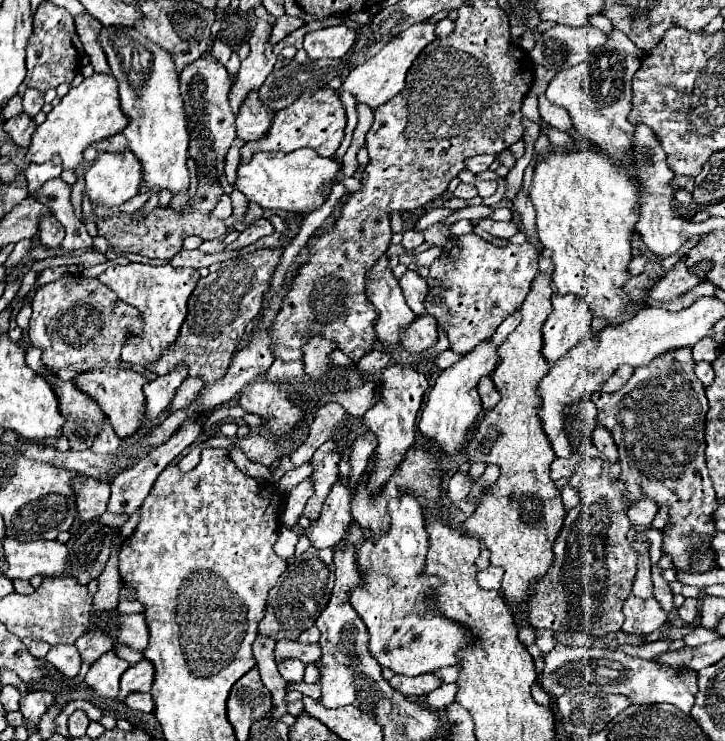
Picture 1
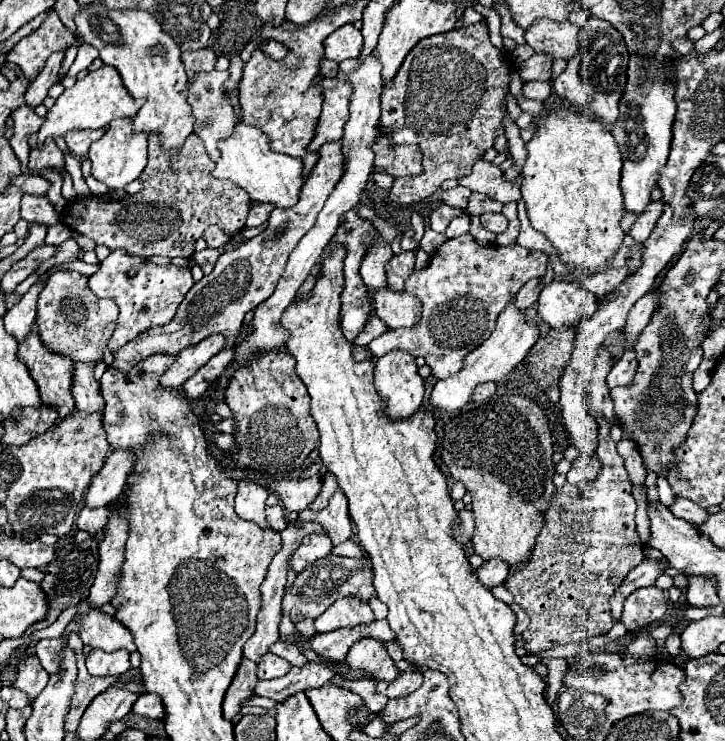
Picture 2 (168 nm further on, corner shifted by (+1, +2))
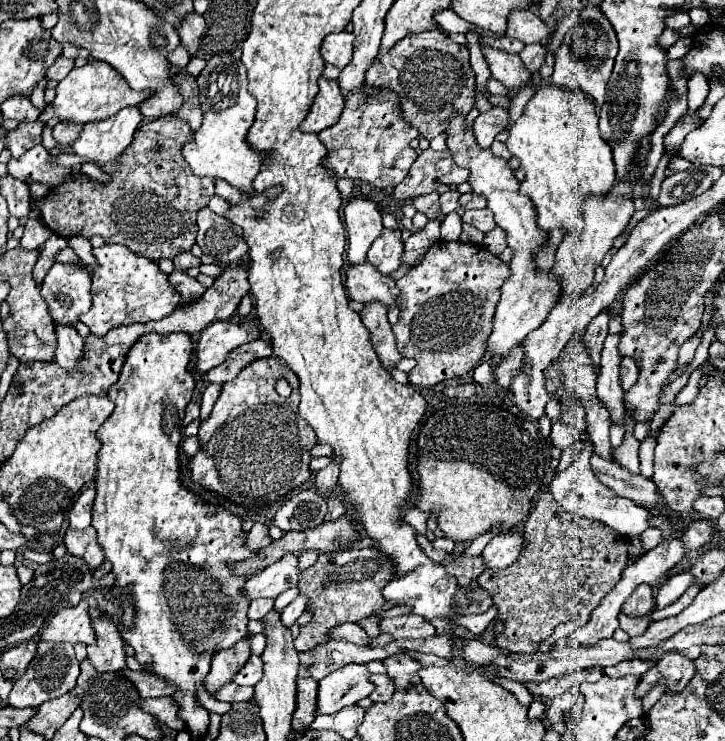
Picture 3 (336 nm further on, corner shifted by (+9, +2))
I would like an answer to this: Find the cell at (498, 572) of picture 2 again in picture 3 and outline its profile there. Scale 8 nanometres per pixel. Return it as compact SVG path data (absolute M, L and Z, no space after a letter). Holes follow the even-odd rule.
M520 531L496 535L482 553L486 569L506 569L508 565L512 565L512 561L518 559L522 547L524 547L524 537Z

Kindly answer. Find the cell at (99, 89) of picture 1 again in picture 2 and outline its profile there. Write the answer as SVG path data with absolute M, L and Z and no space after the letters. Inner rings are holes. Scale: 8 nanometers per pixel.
M102 65L96 71L90 71L86 77L78 79L74 87L66 89L54 103L52 109L48 109L46 121L38 131L38 141L40 145L48 137L58 137L66 135L72 129L100 129L106 127L112 119L116 117L136 117L140 105L144 105L140 99L130 97L130 93L124 89L122 77L114 67Z

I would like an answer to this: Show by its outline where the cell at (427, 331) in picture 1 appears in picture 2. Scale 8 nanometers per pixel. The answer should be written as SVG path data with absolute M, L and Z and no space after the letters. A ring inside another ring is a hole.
M376 289L372 295L372 305L376 315L386 323L388 329L412 327L422 313L418 297L412 297L408 291Z

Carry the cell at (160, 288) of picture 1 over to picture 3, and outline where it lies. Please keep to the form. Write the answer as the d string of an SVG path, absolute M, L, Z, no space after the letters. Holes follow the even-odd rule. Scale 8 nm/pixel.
M102 245L92 253L100 267L92 275L92 309L82 317L92 335L104 337L110 329L122 325L158 321L178 307L180 293L170 285L168 275L160 271L156 261L140 257L122 245Z

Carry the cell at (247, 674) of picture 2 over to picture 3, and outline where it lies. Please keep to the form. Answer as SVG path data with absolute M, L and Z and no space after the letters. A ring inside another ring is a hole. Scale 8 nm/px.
M246 639L238 641L230 649L224 649L212 657L212 669L206 677L206 691L214 697L216 691L220 691L222 685L230 683L234 675L242 669L242 665L250 657L250 643Z

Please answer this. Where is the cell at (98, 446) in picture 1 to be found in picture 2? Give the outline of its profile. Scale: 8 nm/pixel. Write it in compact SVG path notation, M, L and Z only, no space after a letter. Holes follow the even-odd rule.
M96 361L92 363L74 363L74 373L72 373L72 395L76 401L76 407L84 413L94 413L104 409L104 399L100 397L100 385L94 379L94 367Z

